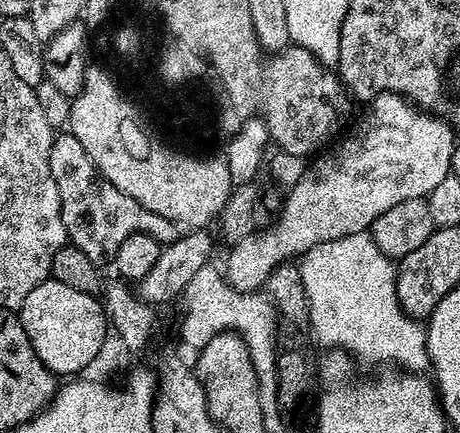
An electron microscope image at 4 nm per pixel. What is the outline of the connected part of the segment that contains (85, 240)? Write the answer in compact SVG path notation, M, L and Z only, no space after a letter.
M67 130L61 131L50 146L50 174L54 178L54 186L58 186L62 226L66 226L66 234L70 243L78 250L82 250L82 254L86 254L90 262L100 266L103 265L104 255L108 255L108 258L115 257L118 246L122 246L122 242L126 242L126 238L130 238L130 234L135 232L150 234L150 238L154 238L161 246L173 244L176 241L177 224L170 218L162 218L162 214L154 214L154 210L146 210L146 206L134 202L130 194L122 194L118 186L114 186L107 178L100 175L94 162L90 162L86 150L82 150L82 142L78 142L78 138L74 138Z

